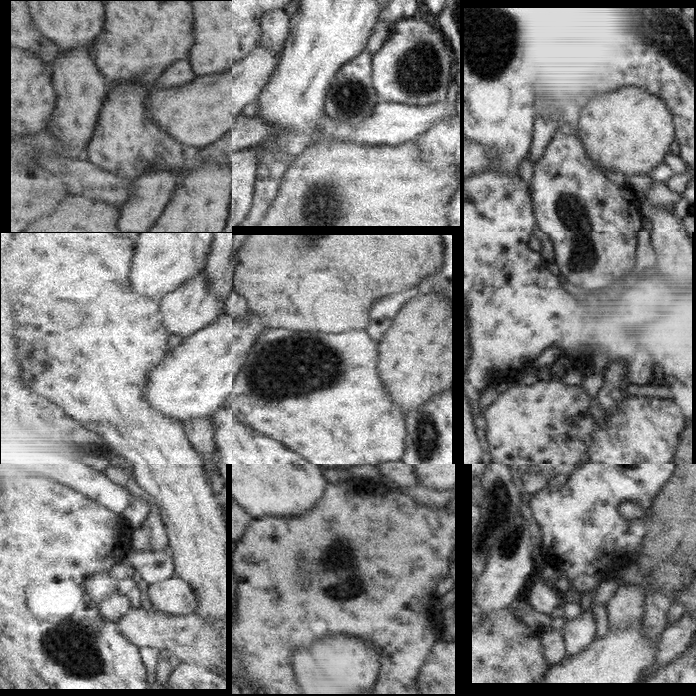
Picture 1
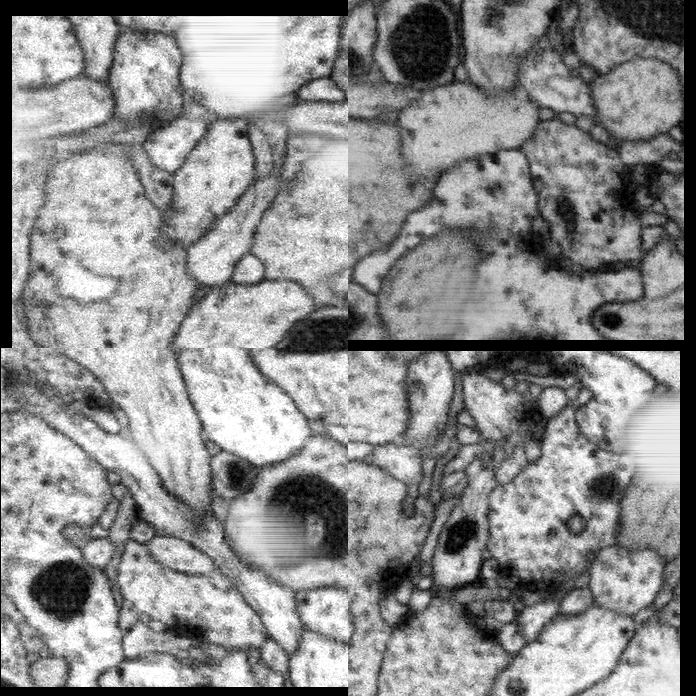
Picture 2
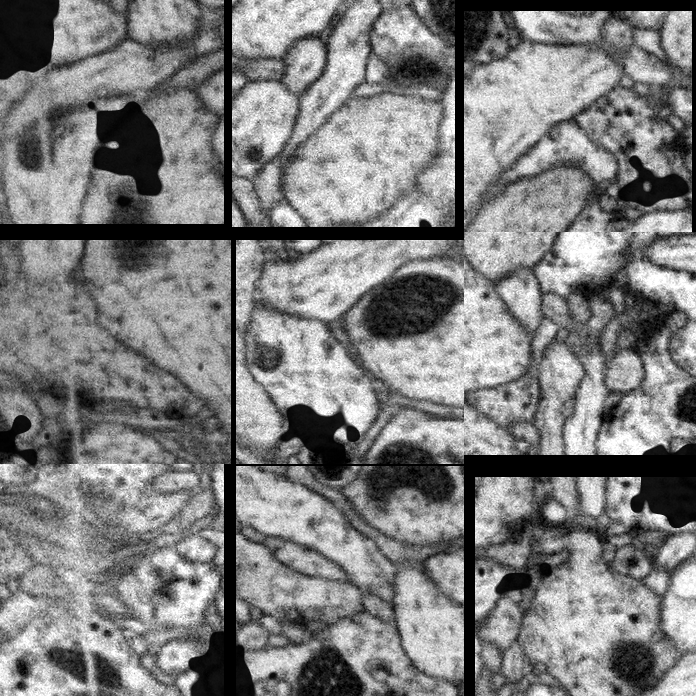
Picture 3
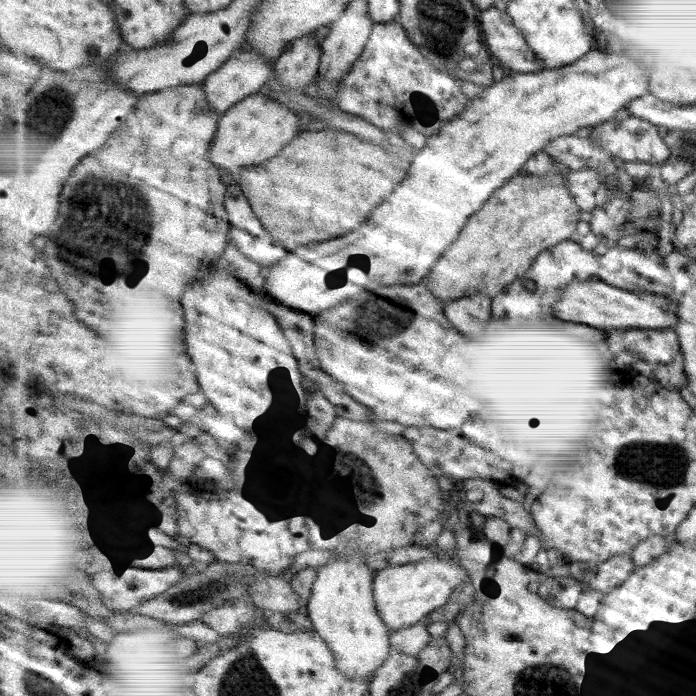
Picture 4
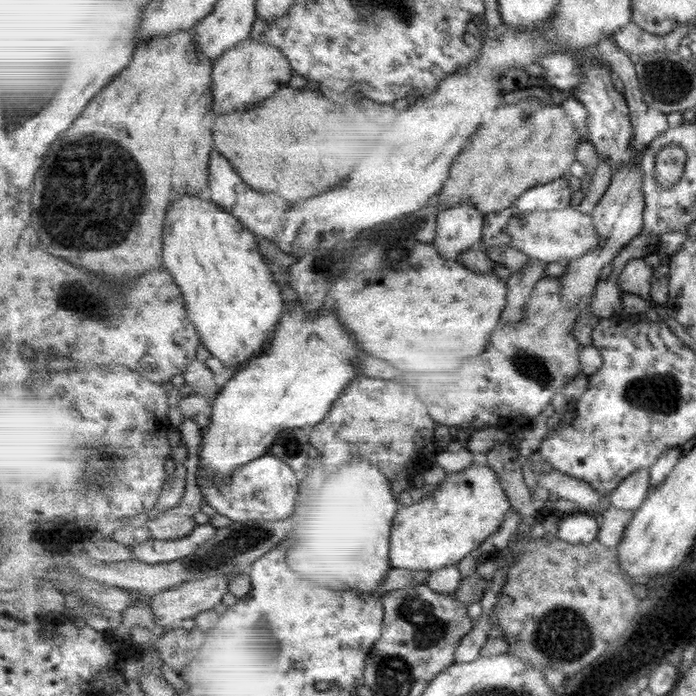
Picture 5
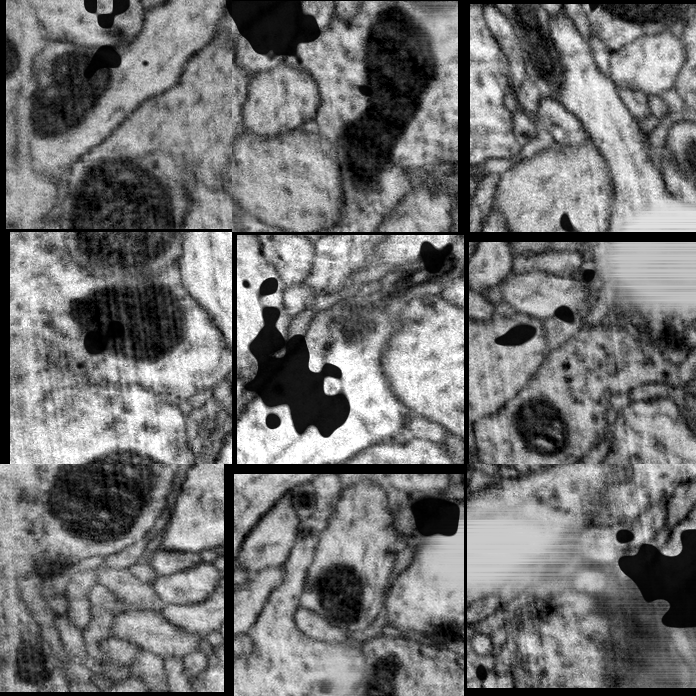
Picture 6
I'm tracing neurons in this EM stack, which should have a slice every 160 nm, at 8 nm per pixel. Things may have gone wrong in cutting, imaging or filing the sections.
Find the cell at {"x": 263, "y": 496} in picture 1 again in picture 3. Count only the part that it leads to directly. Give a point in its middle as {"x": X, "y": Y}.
{"x": 314, "y": 380}

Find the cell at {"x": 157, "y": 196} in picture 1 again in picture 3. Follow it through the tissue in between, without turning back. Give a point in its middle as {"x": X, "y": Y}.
{"x": 216, "y": 95}

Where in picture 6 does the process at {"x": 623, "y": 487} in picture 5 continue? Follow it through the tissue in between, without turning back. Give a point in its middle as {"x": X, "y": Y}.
{"x": 650, "y": 524}

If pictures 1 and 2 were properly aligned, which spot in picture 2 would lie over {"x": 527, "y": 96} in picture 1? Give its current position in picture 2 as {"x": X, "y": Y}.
{"x": 529, "y": 68}

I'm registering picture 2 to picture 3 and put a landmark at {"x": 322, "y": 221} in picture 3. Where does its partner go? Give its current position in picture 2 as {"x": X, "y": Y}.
{"x": 281, "y": 268}

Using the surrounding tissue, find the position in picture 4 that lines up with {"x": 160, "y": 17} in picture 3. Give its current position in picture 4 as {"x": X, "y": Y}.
{"x": 146, "y": 31}

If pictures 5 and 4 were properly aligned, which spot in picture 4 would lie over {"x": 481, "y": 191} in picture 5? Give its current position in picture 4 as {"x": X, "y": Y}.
{"x": 498, "y": 247}

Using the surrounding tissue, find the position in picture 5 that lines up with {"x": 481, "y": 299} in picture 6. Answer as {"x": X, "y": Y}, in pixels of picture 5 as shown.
{"x": 463, "y": 234}

